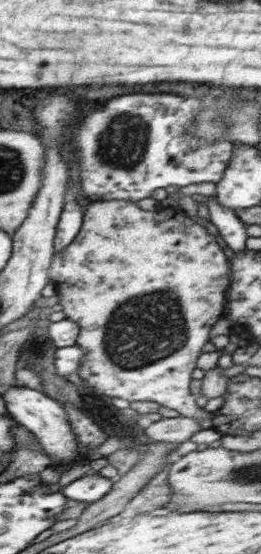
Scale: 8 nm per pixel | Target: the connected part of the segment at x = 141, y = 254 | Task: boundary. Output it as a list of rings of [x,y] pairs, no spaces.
[[[127,200],[93,201],[83,213],[83,223],[79,234],[68,247],[56,253],[49,270],[49,278],[58,290],[58,303],[64,309],[66,319],[77,322],[80,327],[77,344],[83,348],[83,364],[79,368],[79,376],[82,384],[88,384],[96,391],[102,391],[104,395],[121,397],[130,402],[158,402],[160,406],[177,410],[181,416],[202,418],[202,428],[213,426],[213,415],[206,409],[198,407],[197,397],[190,392],[190,380],[192,372],[197,367],[197,358],[204,348],[204,344],[210,341],[210,331],[216,321],[222,318],[224,307],[224,292],[228,290],[230,283],[229,266],[222,247],[216,241],[216,237],[209,234],[206,228],[194,221],[181,208],[165,207],[154,211],[142,210],[135,202]]]

